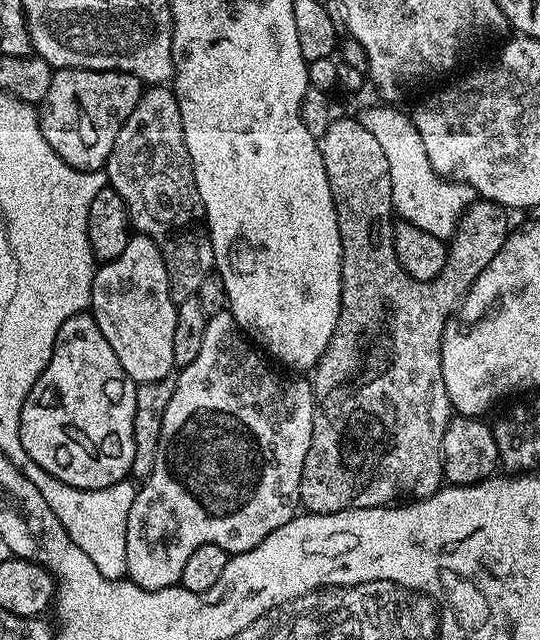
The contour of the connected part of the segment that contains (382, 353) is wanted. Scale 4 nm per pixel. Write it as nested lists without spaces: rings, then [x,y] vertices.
[[[337,117],[319,142],[339,221],[341,312],[335,333],[311,375],[316,410],[311,449],[307,449],[307,461],[303,461],[300,506],[314,515],[334,515],[351,509],[426,499],[441,490],[445,473],[441,464],[443,433],[447,433],[451,418],[441,364],[443,329],[479,273],[503,249],[511,226],[505,216],[506,208],[478,198],[477,203],[466,209],[462,219],[460,216],[448,240],[449,256],[443,273],[431,281],[415,281],[395,257],[391,173],[379,141],[356,118]]]

